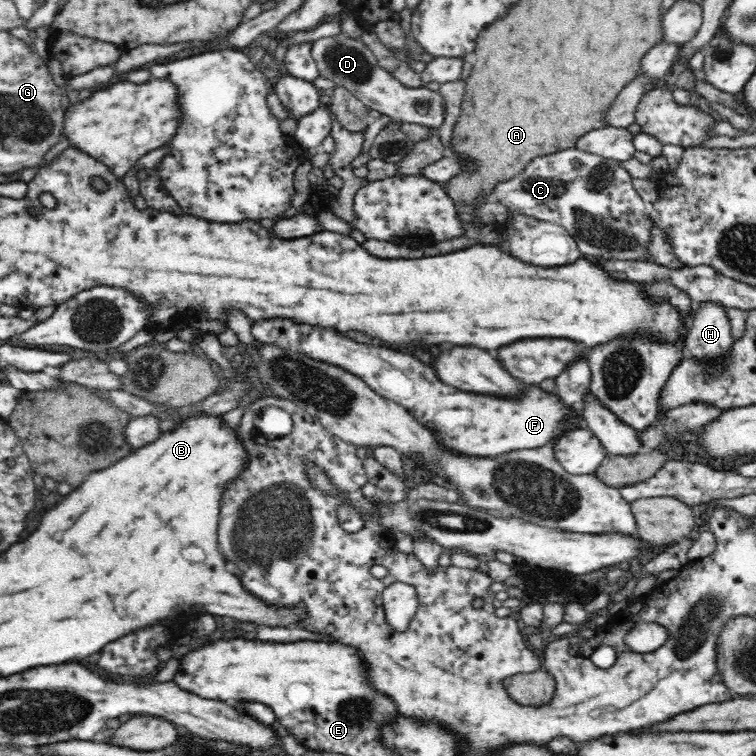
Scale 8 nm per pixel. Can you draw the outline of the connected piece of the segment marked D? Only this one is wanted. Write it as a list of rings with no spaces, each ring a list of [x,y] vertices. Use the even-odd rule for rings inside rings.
[[[343,34],[322,37],[312,42],[312,55],[318,69],[318,76],[331,80],[336,86],[347,88],[369,109],[378,110],[390,119],[408,124],[416,124],[432,129],[440,128],[446,118],[446,96],[425,87],[408,88],[386,69],[380,68],[374,54],[364,42],[346,38]]]

